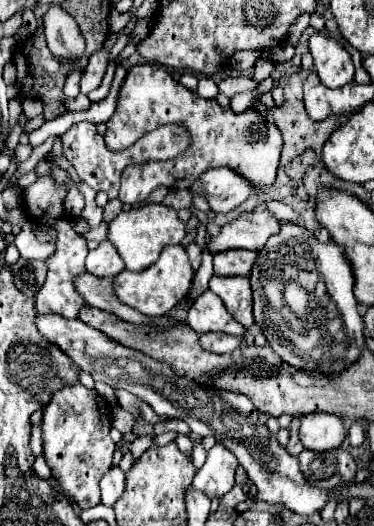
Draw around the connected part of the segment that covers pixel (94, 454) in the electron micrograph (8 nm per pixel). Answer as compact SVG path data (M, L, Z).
M80 383L58 389L50 399L50 405L44 409L44 457L62 491L78 503L80 509L90 509L100 503L98 483L112 467L112 455L116 449L116 443L110 439L108 431L110 405L96 393L96 389L88 389Z

